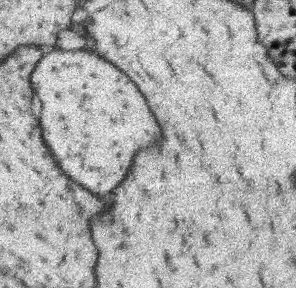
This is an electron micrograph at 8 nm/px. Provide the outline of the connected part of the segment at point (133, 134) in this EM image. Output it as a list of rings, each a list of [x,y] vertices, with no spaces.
[[[92,50],[80,51],[52,51],[44,55],[34,73],[30,75],[32,91],[34,97],[38,97],[42,113],[40,113],[40,127],[42,127],[42,137],[58,161],[60,169],[76,183],[86,187],[92,193],[106,195],[110,193],[128,173],[130,169],[130,159],[138,151],[138,147],[148,147],[150,143],[156,143],[160,139],[160,127],[148,109],[142,93],[138,87],[122,73],[112,67],[112,63],[104,61],[103,57],[98,57]]]

